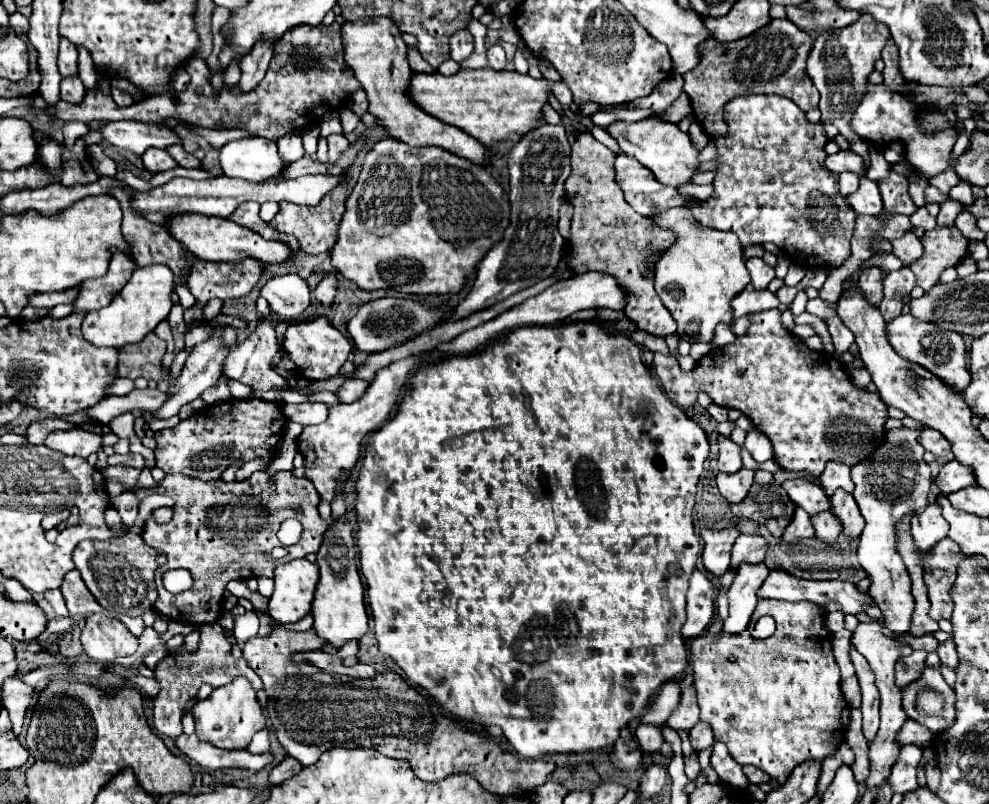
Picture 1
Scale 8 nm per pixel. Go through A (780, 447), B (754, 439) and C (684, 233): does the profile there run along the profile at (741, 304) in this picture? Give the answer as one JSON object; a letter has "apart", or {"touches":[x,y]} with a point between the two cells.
{"A":{"touches":[765,310]},"B":"apart","C":{"touches":[732,296]}}

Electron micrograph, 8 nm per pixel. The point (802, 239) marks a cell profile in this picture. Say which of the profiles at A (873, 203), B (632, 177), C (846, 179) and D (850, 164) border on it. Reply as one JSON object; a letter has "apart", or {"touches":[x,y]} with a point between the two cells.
{"A":{"touches":[850,206]},"B":{"touches":[697,203]},"C":{"touches":[839,189]},"D":{"touches":[827,168]}}

